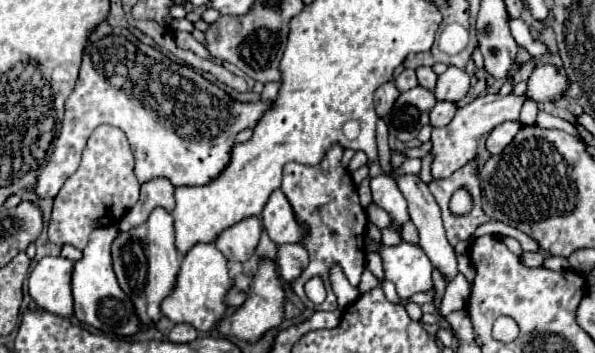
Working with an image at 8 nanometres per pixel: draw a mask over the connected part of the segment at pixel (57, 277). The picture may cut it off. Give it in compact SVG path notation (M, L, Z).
M47 256L39 260L29 276L29 294L37 306L57 316L69 318L73 314L71 274L73 262L63 256Z

